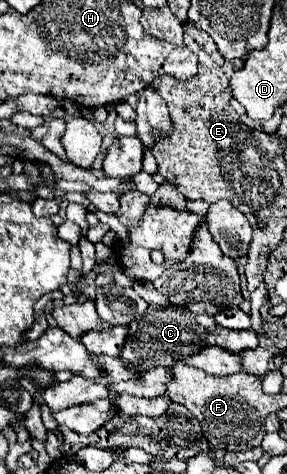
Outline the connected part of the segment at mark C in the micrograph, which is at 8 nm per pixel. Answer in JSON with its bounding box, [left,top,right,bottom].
[121,306,259,372]

